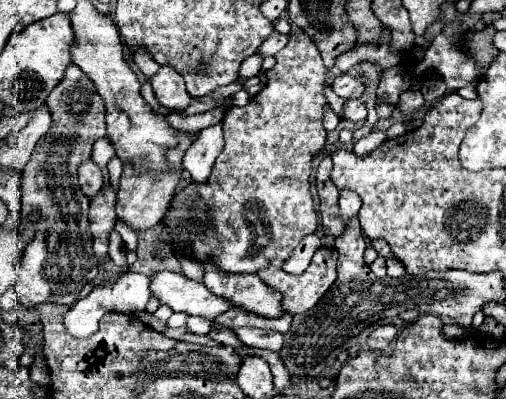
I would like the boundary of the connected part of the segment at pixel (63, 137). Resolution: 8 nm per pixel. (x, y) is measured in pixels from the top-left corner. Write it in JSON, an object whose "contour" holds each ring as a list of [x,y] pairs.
{"contour":[[[72,64],[64,80],[52,90],[52,96],[48,96],[46,106],[52,114],[52,126],[36,144],[22,182],[22,218],[40,212],[34,238],[18,260],[16,292],[20,304],[28,308],[44,302],[72,304],[86,284],[96,284],[98,276],[98,260],[92,252],[88,222],[90,198],[80,190],[78,166],[92,158],[92,144],[106,136],[104,102],[96,88],[92,88],[88,76]]]}

